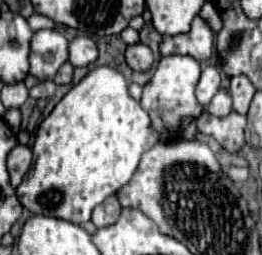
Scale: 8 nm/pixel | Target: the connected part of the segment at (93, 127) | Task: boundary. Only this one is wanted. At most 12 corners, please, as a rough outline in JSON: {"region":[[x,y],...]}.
{"region":[[96,67],[40,123],[20,203],[82,225],[160,137]]}

